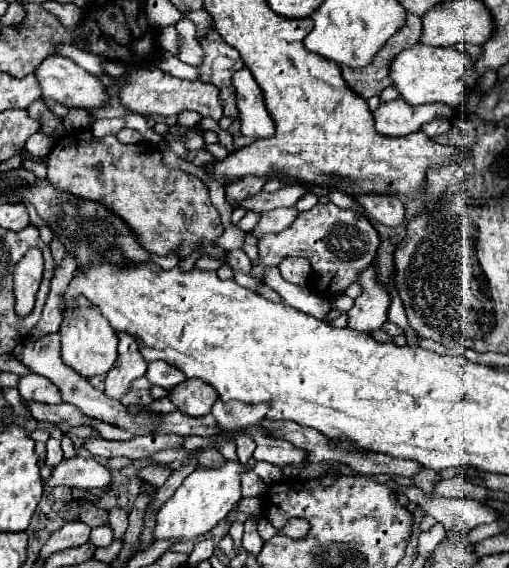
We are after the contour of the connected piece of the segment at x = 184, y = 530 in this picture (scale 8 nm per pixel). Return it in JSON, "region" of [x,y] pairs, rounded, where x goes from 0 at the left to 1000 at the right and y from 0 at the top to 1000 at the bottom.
{"region":[[[446,810],[430,824],[387,824],[379,835],[371,835],[360,852],[348,859],[348,866],[316,891],[308,901],[308,926],[301,937],[305,951],[320,947],[356,947],[375,951],[383,944],[395,944],[411,933],[418,933],[470,884],[473,877],[473,813]]]}

